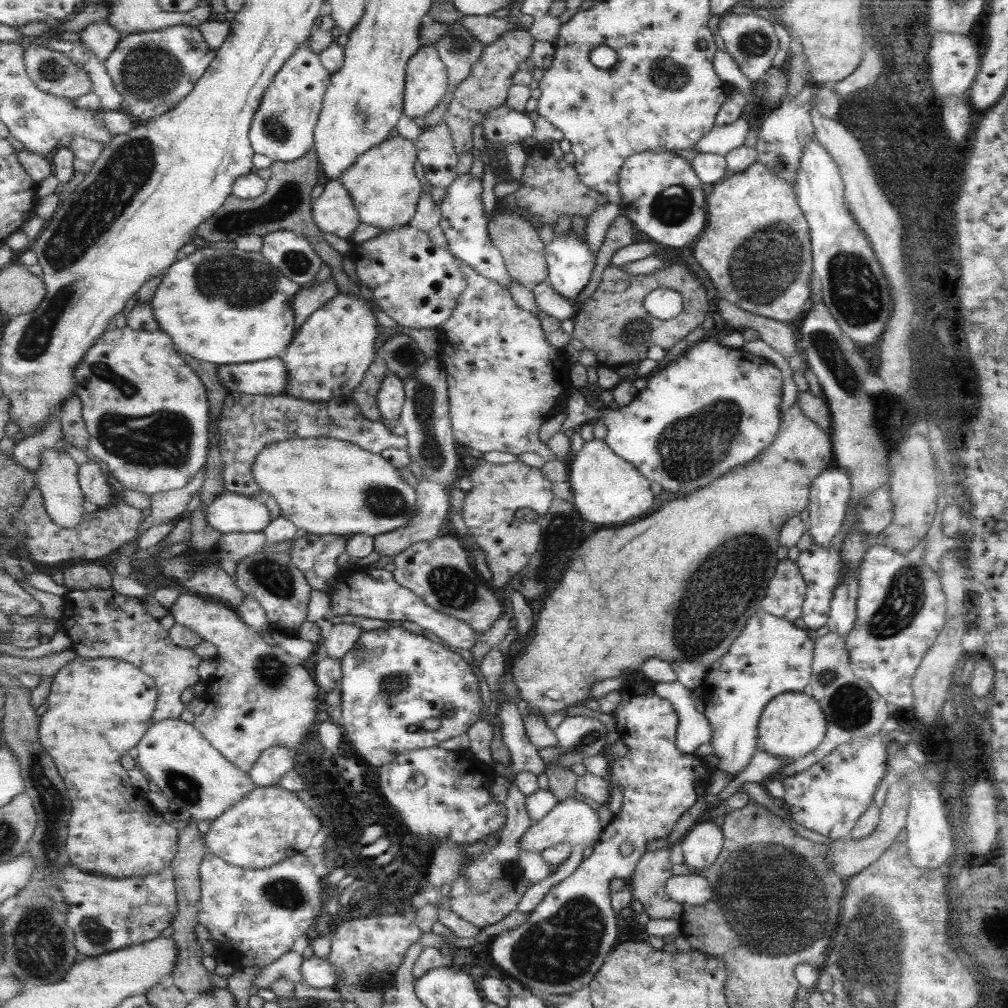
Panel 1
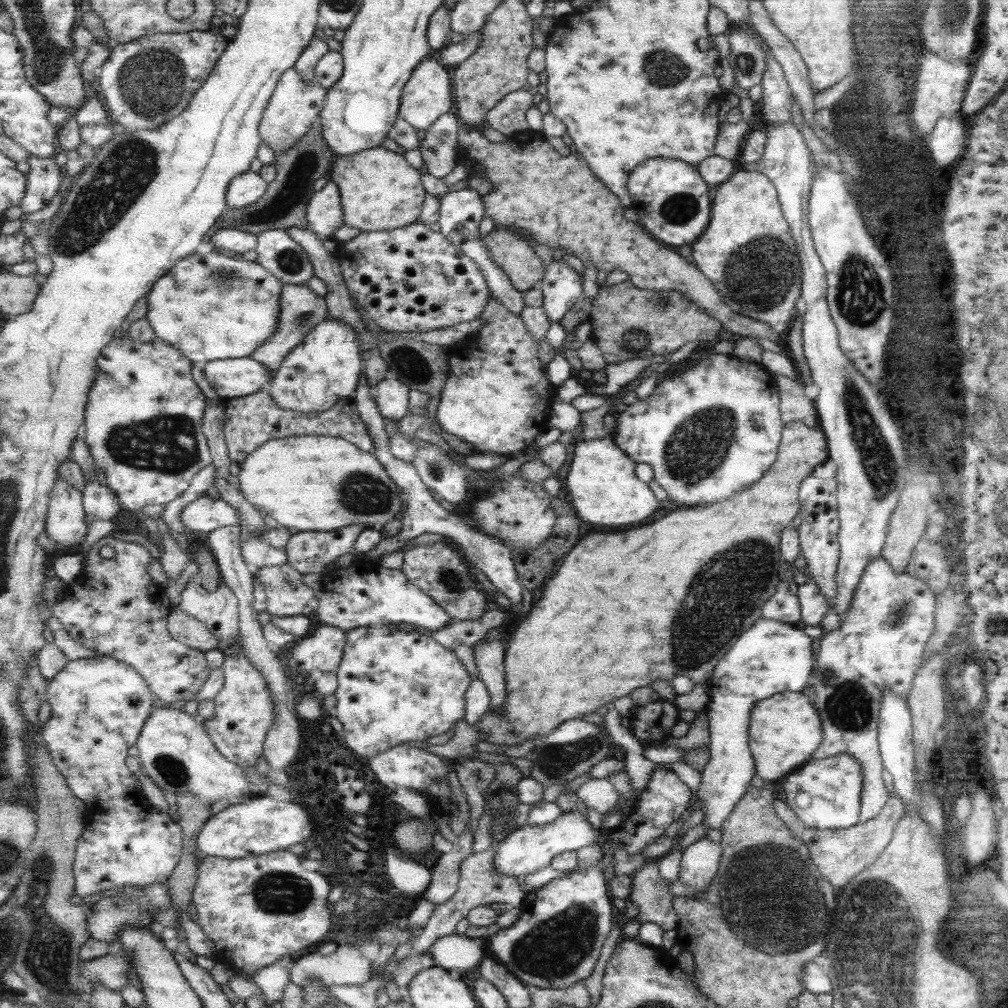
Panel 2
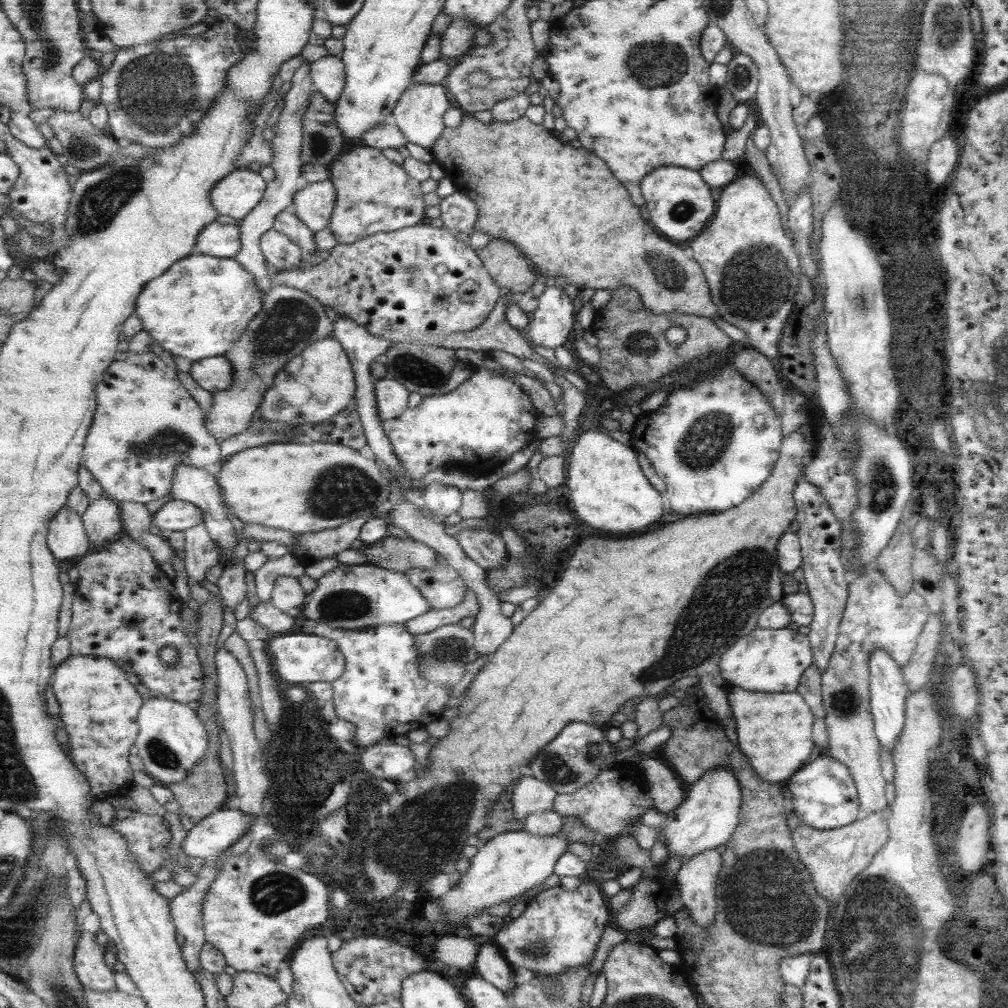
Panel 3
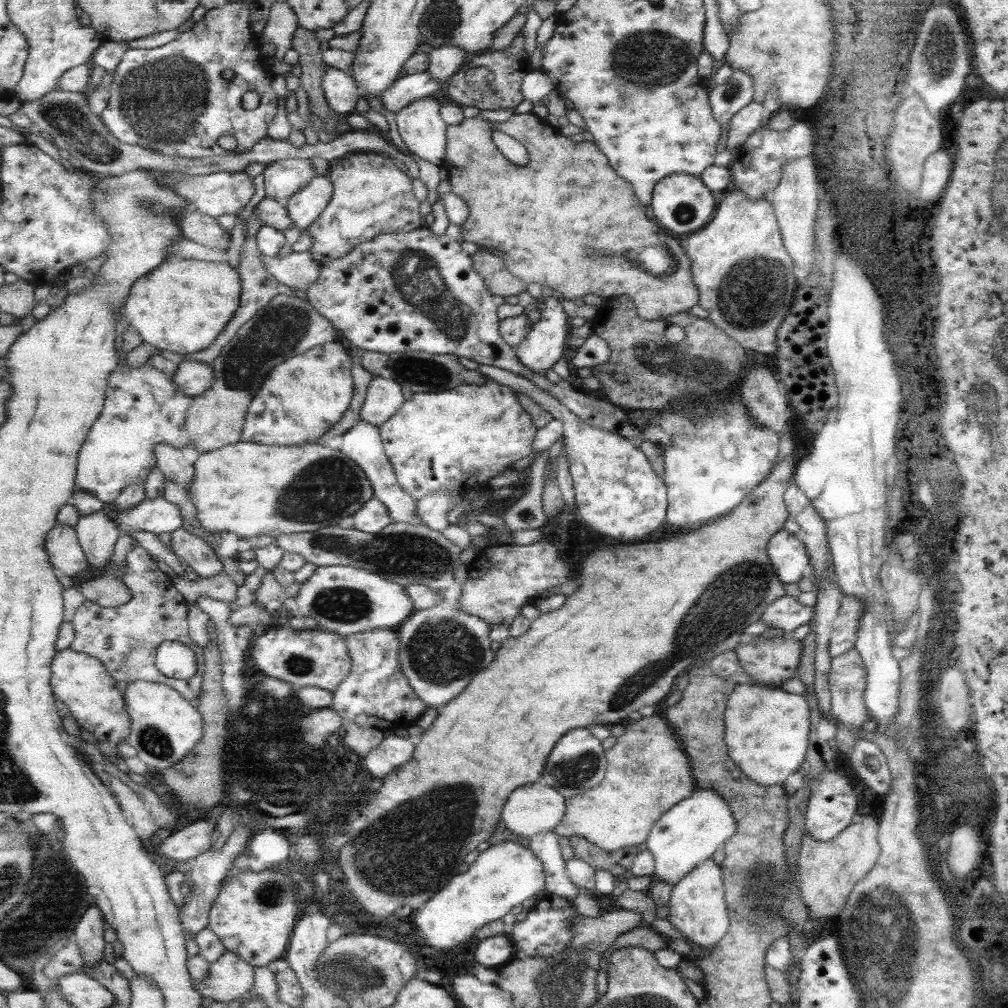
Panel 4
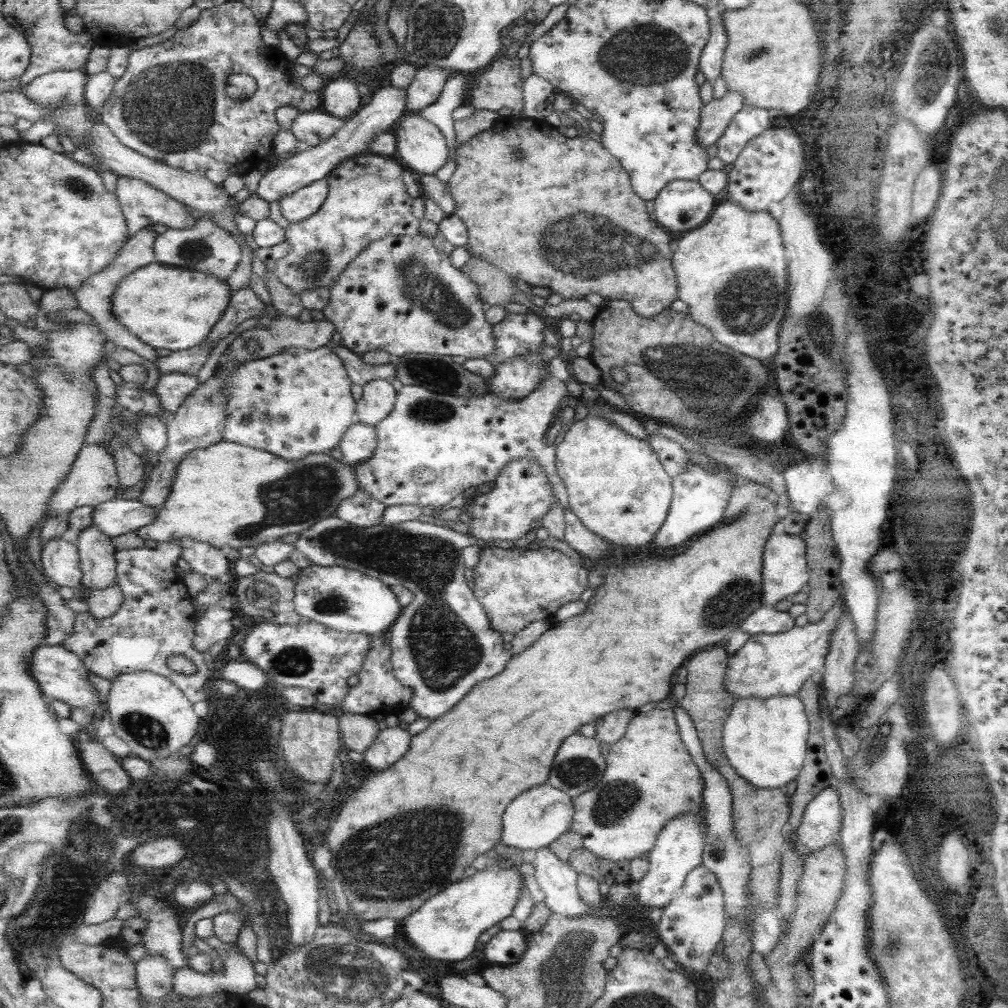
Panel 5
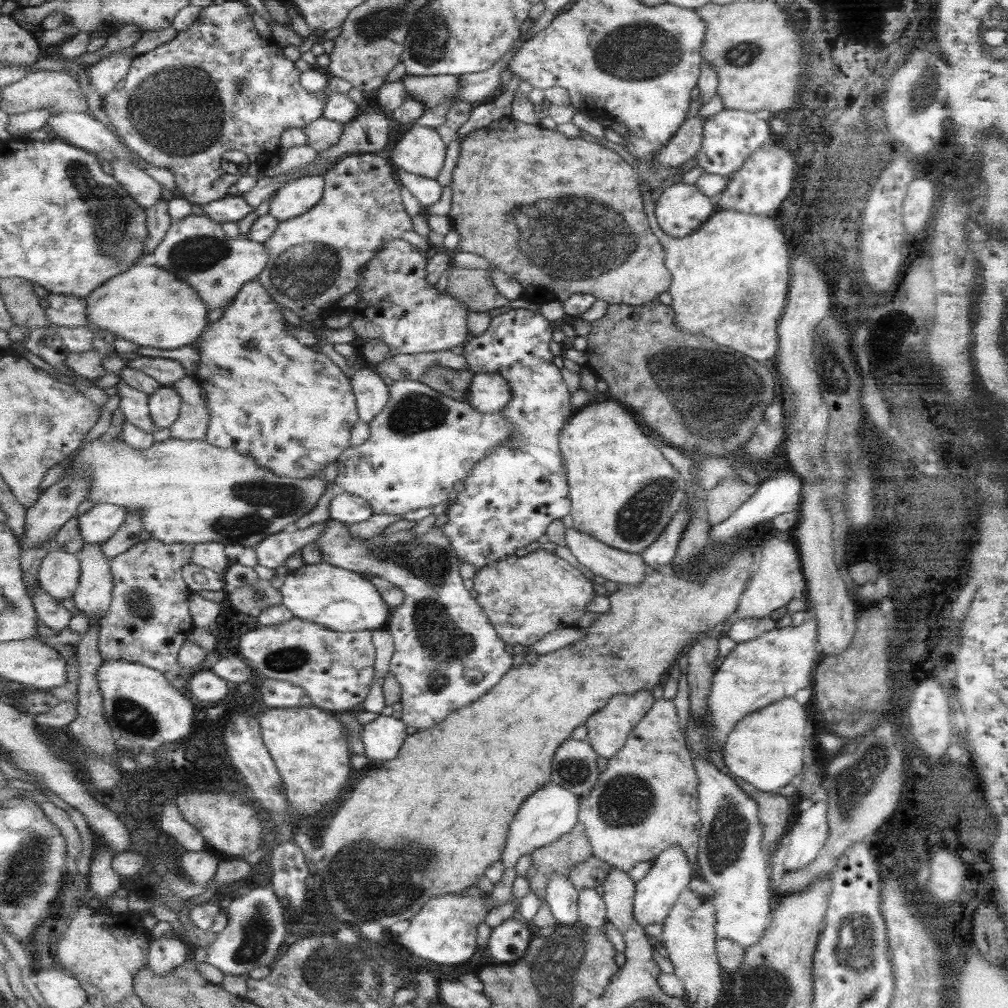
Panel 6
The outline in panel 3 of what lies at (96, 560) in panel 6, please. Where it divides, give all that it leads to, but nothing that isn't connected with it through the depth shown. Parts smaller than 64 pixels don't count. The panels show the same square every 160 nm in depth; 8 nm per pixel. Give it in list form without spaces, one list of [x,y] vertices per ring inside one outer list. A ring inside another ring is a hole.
[[[107,496],[89,502],[82,518],[93,550],[103,550],[124,534],[125,526],[119,502]]]

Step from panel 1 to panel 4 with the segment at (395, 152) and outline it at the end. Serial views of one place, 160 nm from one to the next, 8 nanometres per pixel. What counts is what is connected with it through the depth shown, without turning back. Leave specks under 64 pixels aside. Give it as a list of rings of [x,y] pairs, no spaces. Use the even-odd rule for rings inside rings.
[[[374,152],[345,156],[327,177],[332,180],[334,196],[316,224],[309,227],[315,246],[308,250],[323,267],[332,258],[349,254],[359,244],[384,233],[412,232],[425,227],[421,204],[413,194],[413,178],[401,172],[391,157]]]

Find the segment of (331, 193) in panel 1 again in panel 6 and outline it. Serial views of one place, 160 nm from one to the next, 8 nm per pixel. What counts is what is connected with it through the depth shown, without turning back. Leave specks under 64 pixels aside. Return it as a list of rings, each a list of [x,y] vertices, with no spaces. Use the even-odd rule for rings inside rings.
[[[322,175],[306,176],[283,186],[269,203],[269,214],[280,221],[309,213],[321,202],[326,182]]]

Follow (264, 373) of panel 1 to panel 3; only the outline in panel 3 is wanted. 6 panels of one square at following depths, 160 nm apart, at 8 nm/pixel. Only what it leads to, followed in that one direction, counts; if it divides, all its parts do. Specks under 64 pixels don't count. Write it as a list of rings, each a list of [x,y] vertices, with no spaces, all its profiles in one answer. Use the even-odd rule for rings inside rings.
[[[219,355],[192,361],[190,375],[201,388],[214,393],[227,390],[233,384],[234,370],[226,355]]]

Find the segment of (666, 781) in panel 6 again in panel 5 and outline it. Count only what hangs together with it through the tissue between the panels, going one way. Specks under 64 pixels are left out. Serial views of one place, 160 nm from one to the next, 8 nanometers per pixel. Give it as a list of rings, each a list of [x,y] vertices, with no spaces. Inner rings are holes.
[[[672,708],[668,709],[651,709],[644,713],[638,713],[633,722],[629,723],[629,727],[625,736],[610,746],[608,755],[606,756],[608,762],[604,777],[601,778],[599,785],[589,793],[581,794],[579,797],[573,799],[575,814],[574,821],[571,825],[571,830],[577,831],[584,836],[584,846],[587,847],[593,854],[615,860],[617,862],[624,860],[633,860],[635,858],[644,857],[651,853],[653,847],[656,845],[657,839],[661,831],[671,822],[678,814],[698,814],[703,809],[703,778],[698,770],[698,767],[693,762],[692,754],[688,751],[688,746],[684,743],[683,735],[680,733],[679,724],[676,722],[676,711]]]

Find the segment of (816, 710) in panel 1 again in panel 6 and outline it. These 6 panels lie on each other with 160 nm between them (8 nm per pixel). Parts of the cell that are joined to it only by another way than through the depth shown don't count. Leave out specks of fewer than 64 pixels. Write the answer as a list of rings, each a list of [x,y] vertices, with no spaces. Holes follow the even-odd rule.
[[[785,697],[749,713],[736,723],[722,744],[722,759],[735,778],[741,778],[761,792],[773,792],[791,782],[804,767],[801,748],[807,724],[804,707]]]

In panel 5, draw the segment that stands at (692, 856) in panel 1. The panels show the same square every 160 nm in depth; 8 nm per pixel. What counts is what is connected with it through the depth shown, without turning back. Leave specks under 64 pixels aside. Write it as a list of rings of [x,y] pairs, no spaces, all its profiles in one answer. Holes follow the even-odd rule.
[[[703,865],[696,866],[688,874],[684,888],[663,909],[657,928],[660,942],[670,950],[671,959],[684,968],[700,989],[699,982],[706,976],[704,972],[708,968],[712,952],[721,942],[724,929],[727,928],[721,888],[713,874]]]

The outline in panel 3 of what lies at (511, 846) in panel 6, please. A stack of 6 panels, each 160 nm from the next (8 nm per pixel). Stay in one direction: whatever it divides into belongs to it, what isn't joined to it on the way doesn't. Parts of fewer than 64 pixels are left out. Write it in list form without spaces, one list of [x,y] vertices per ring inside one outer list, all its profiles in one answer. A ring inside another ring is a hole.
[[[522,777],[512,799],[512,811],[519,820],[535,812],[554,810],[554,802],[558,793],[553,786],[535,777]]]

